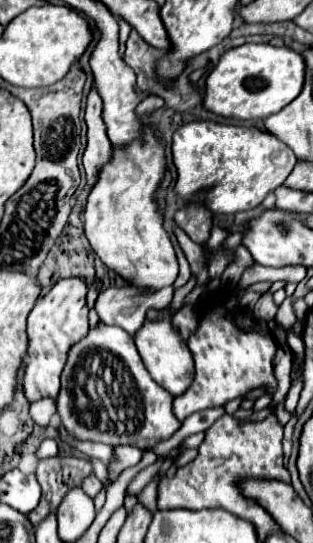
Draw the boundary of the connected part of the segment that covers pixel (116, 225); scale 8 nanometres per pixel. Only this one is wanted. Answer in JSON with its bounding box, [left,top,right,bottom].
[84,126,178,292]

